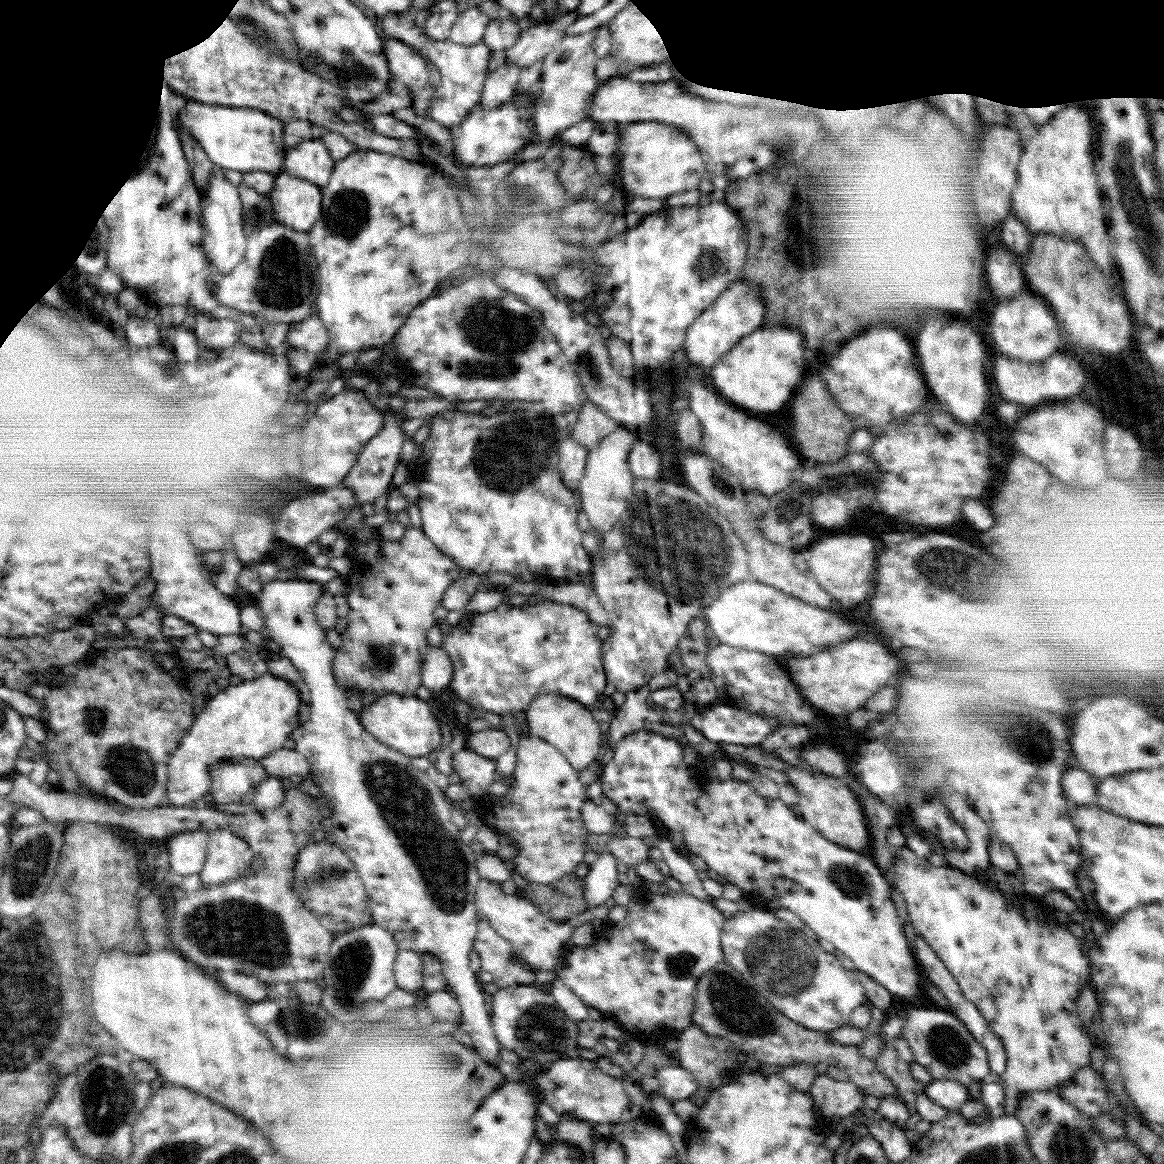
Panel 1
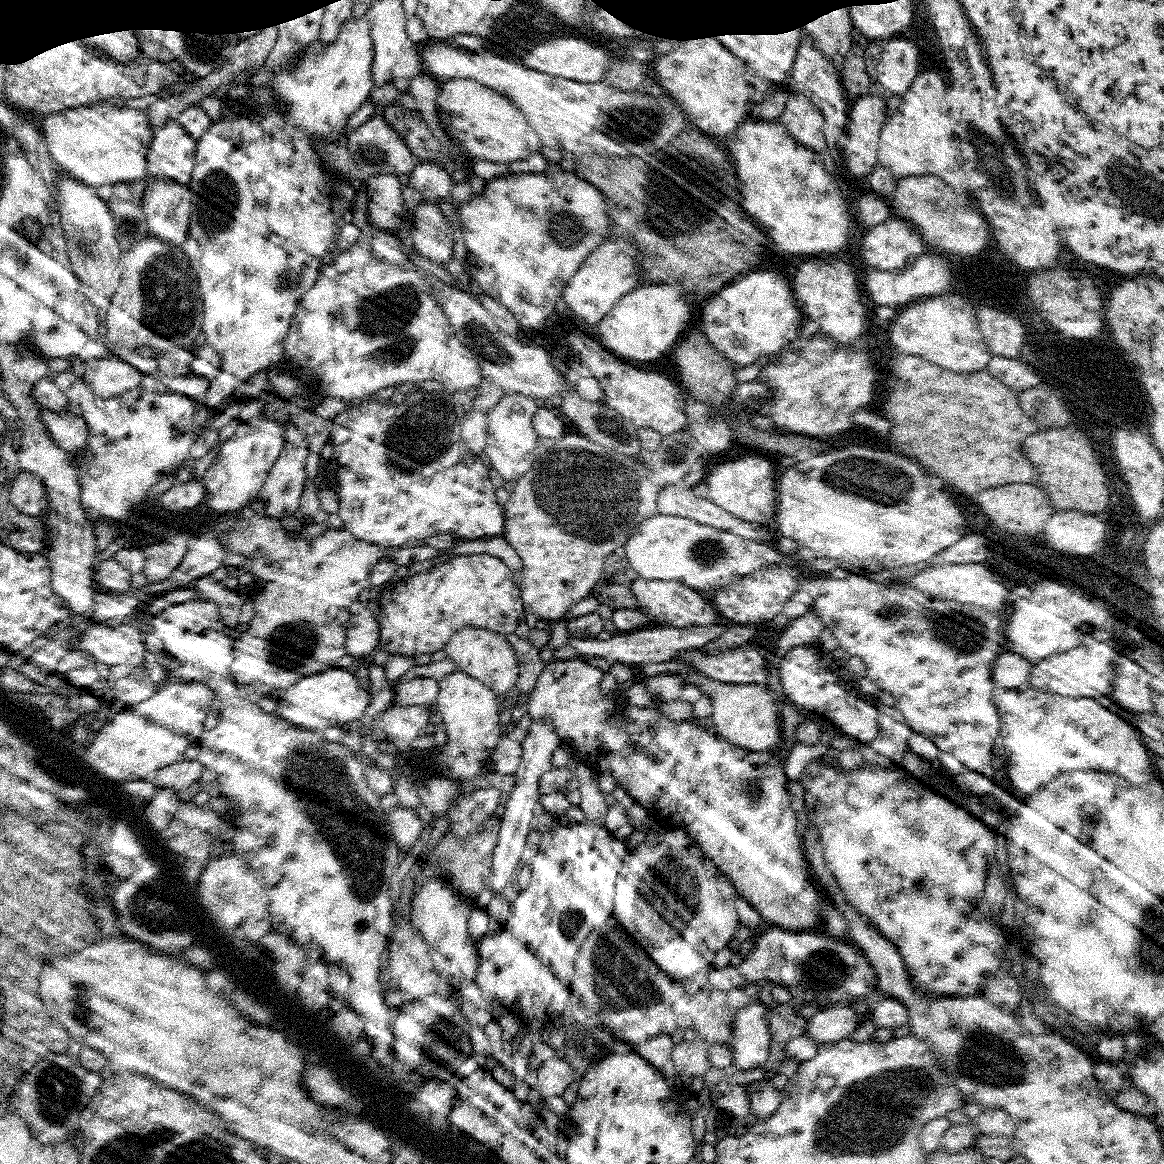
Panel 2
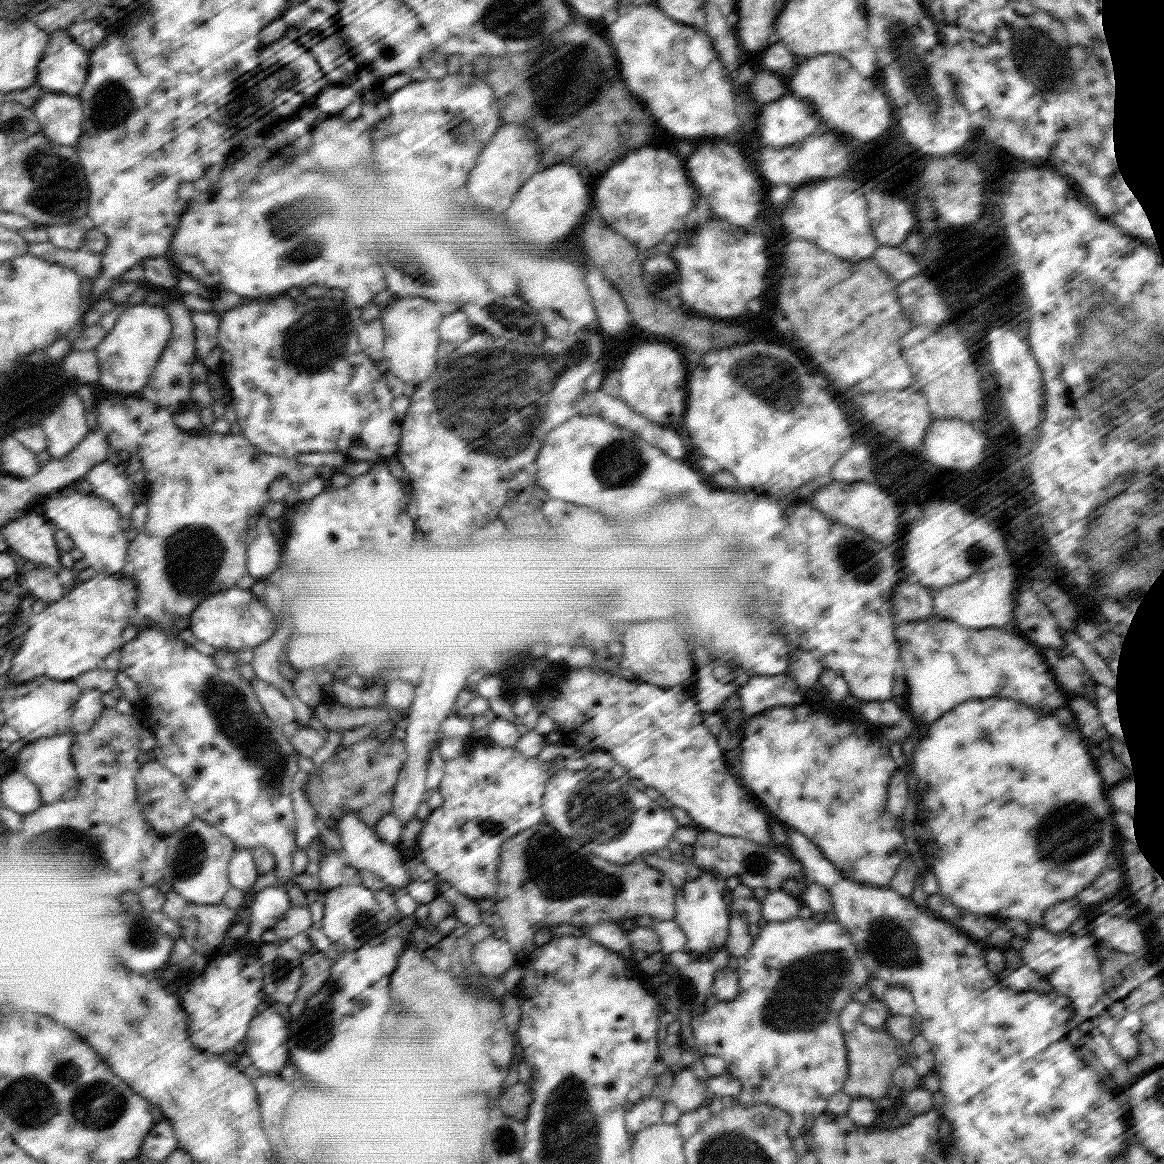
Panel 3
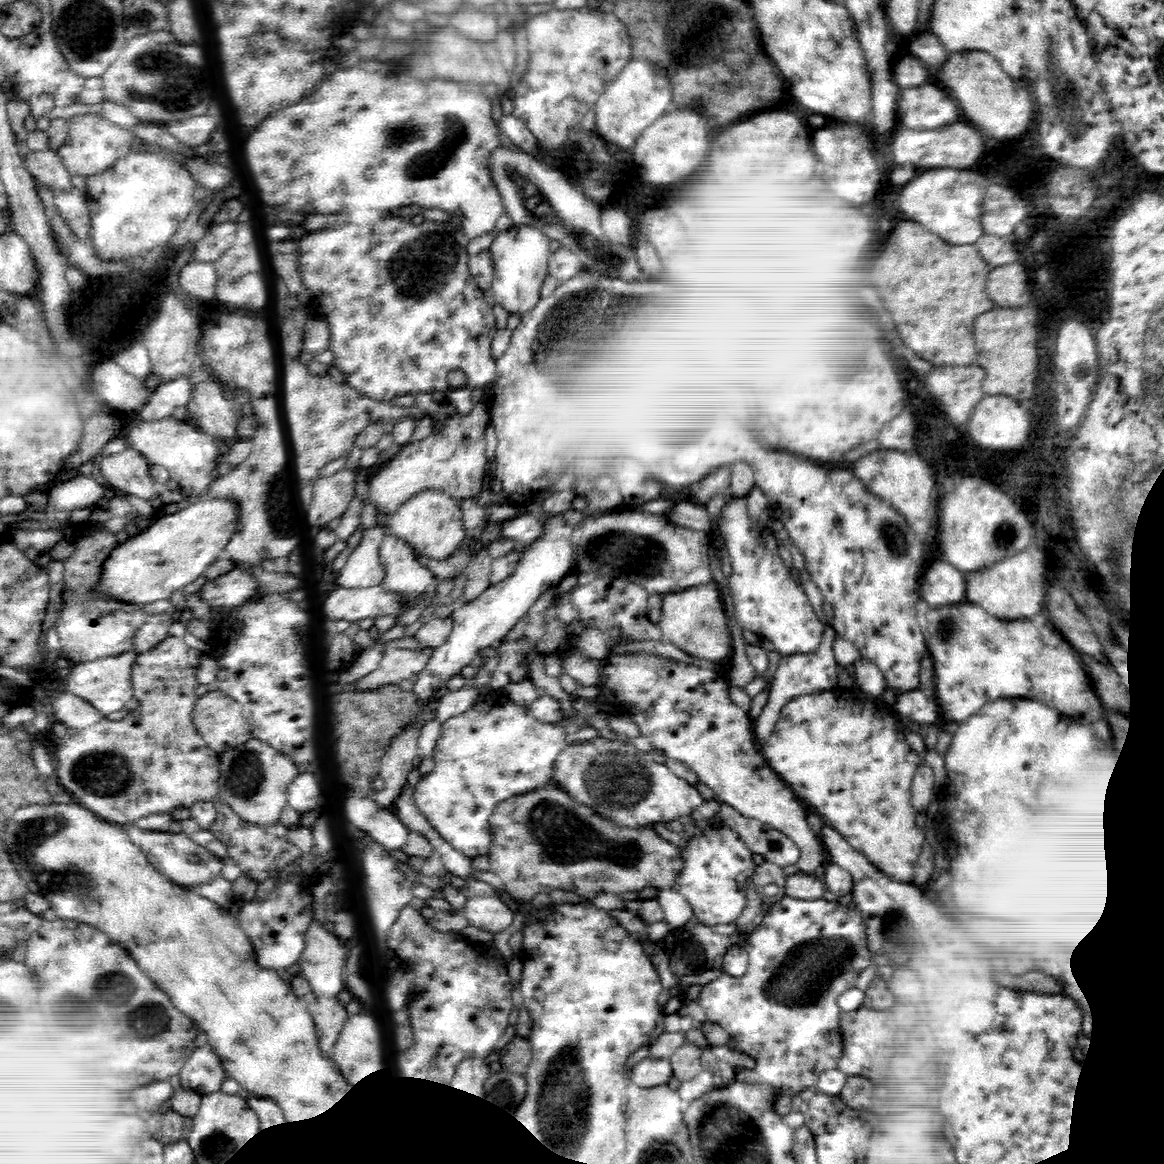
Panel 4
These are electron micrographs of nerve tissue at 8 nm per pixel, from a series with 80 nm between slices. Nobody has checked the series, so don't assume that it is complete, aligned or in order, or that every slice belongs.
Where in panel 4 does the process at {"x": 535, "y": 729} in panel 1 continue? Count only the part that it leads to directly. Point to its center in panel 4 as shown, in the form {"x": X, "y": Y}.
{"x": 434, "y": 522}

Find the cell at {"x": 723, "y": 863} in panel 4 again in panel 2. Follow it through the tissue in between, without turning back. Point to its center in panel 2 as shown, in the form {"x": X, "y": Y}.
{"x": 749, "y": 1039}

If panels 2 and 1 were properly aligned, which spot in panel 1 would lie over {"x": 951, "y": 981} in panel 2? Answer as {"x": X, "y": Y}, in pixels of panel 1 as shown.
{"x": 1044, "y": 1072}

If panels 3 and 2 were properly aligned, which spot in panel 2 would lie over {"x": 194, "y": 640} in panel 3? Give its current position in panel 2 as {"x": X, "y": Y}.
{"x": 291, "y": 720}

